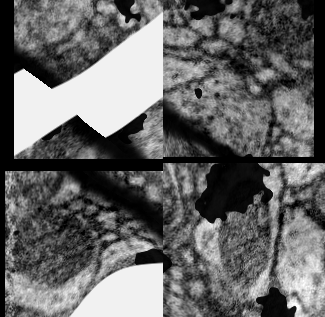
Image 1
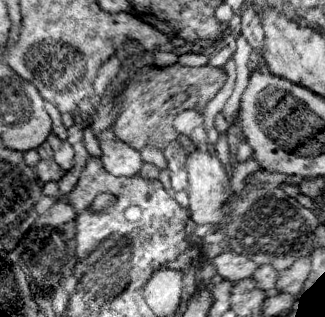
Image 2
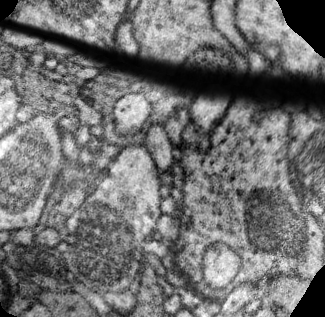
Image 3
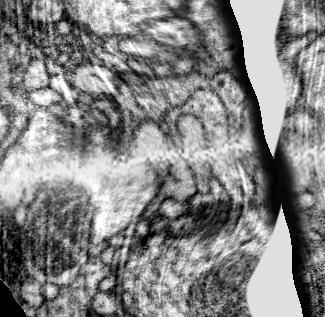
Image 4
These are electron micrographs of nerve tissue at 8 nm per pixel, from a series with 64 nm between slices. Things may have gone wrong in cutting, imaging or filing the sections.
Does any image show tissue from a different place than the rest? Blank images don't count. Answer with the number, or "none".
none

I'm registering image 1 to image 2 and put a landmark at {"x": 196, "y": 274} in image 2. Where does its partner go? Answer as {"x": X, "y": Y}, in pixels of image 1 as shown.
{"x": 209, "y": 55}

